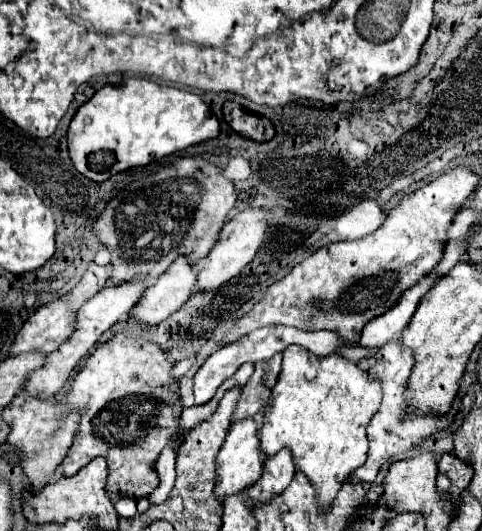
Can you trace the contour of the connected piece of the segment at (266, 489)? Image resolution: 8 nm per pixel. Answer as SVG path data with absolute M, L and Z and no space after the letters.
M282 448L274 456L268 456L262 466L262 476L256 484L252 484L246 494L254 502L266 502L268 498L274 498L274 494L284 492L284 488L292 482L294 478L294 462L292 454L288 448Z

